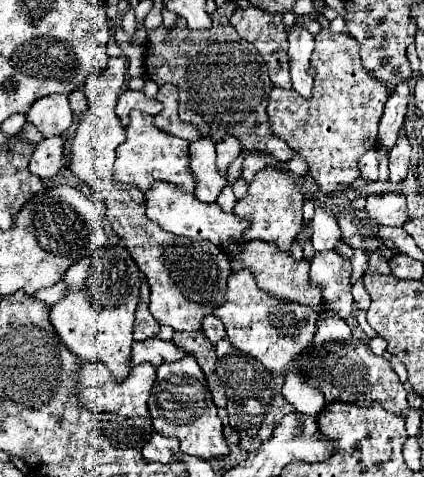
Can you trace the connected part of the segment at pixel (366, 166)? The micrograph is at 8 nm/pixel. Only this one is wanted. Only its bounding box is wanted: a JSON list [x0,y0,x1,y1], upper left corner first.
[360,147,378,181]

